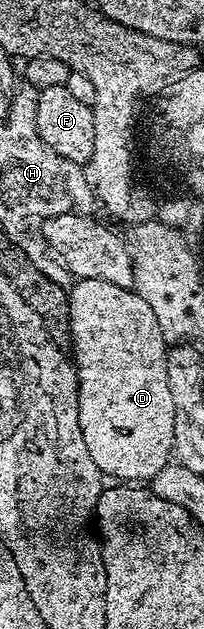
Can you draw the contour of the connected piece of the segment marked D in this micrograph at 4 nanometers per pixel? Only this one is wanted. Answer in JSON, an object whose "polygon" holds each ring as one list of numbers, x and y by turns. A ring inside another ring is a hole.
{"polygon":[[81,277,68,289,68,332,78,379,78,419,82,427,82,439,86,439,86,447,90,450,90,459,98,463,105,478,116,477,112,479,120,483,151,482,152,477,158,475,158,471,162,471,162,467,170,464,174,457,174,399,170,399,170,383,166,375,169,346,165,342,163,331,158,327,158,319,154,319,150,303,146,303,146,299,142,299,132,289,123,289,102,279]]}

